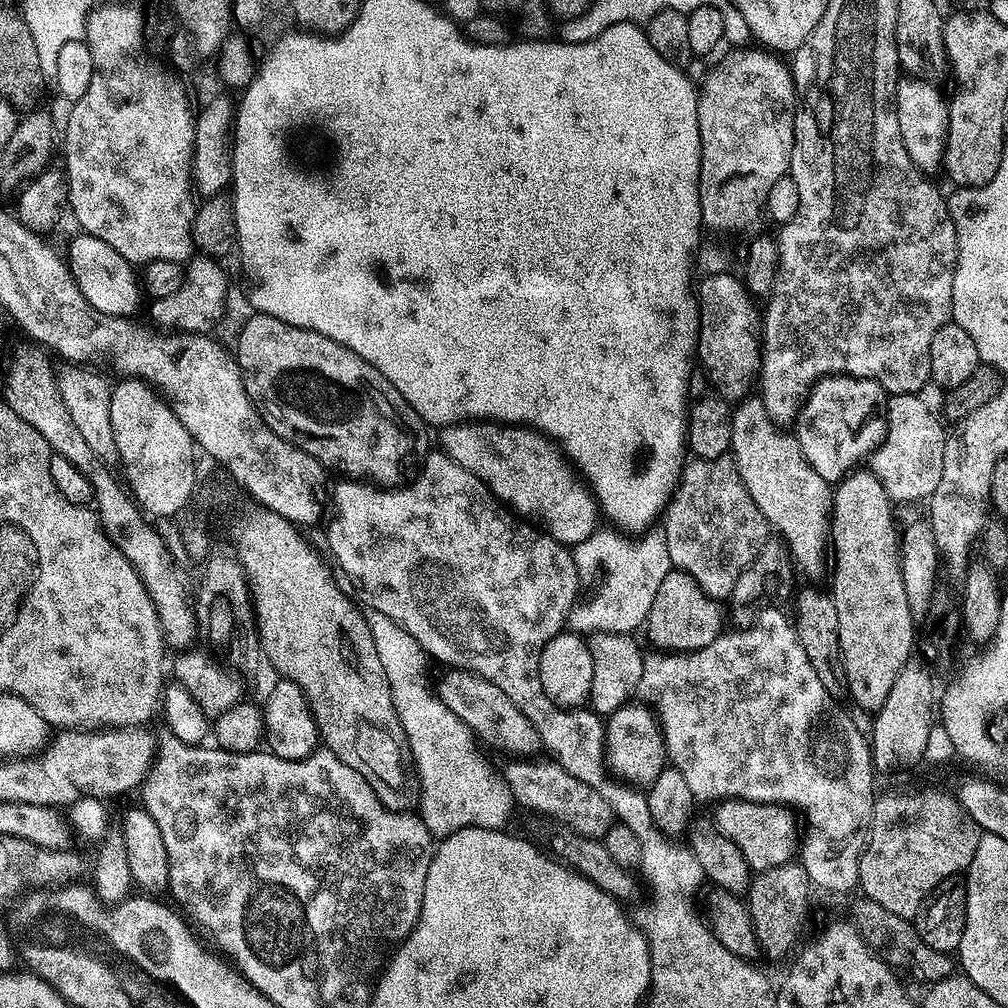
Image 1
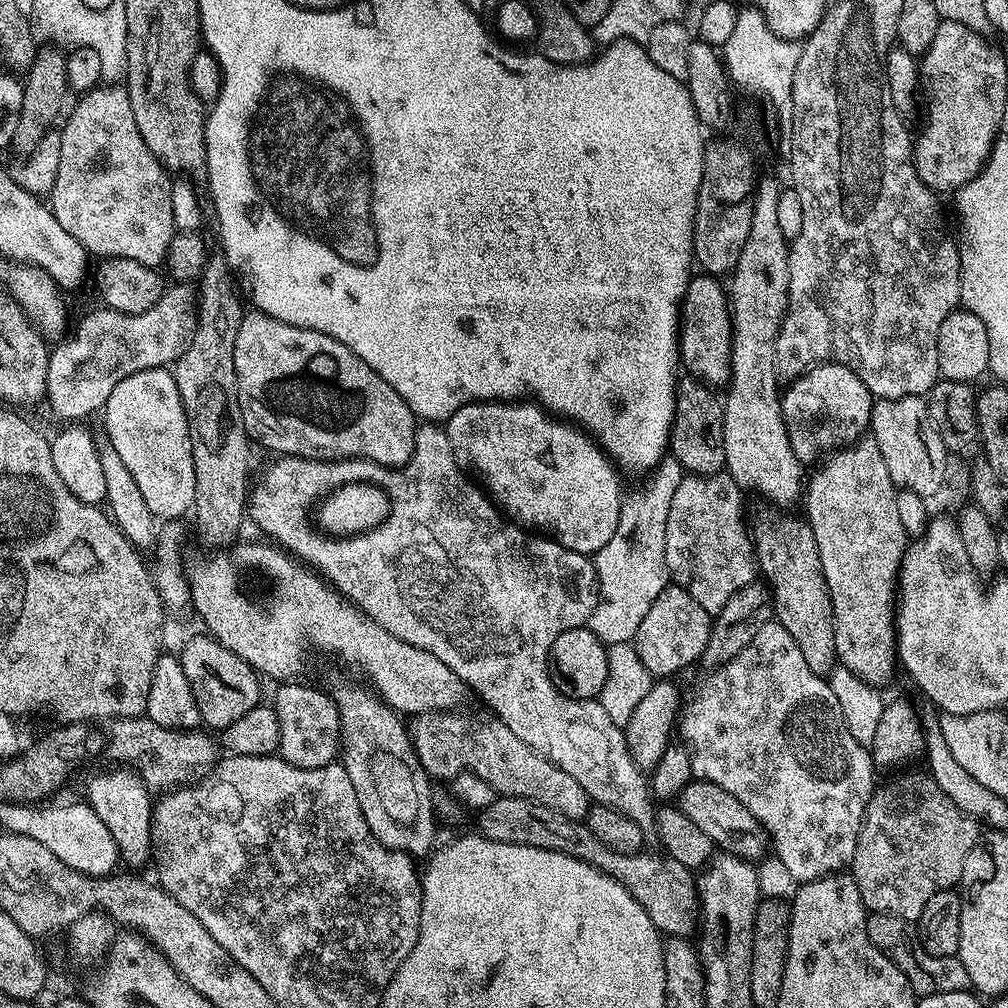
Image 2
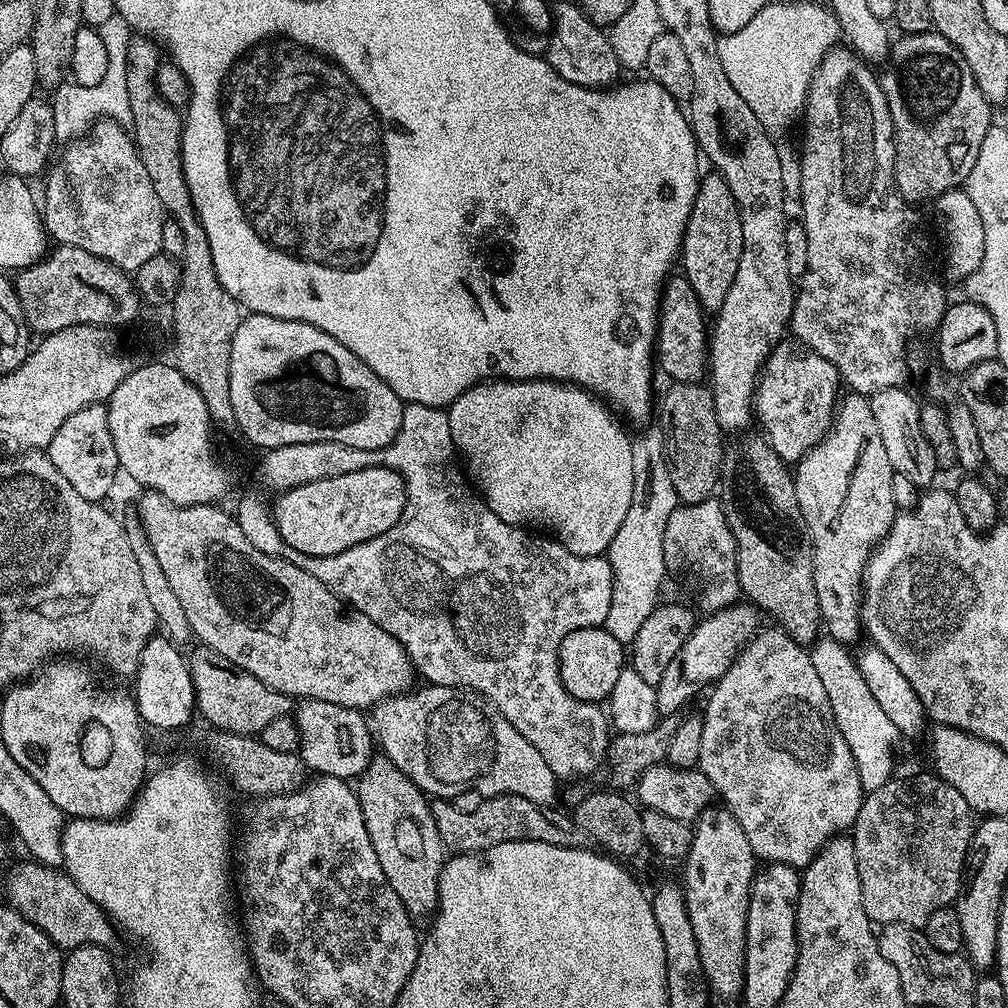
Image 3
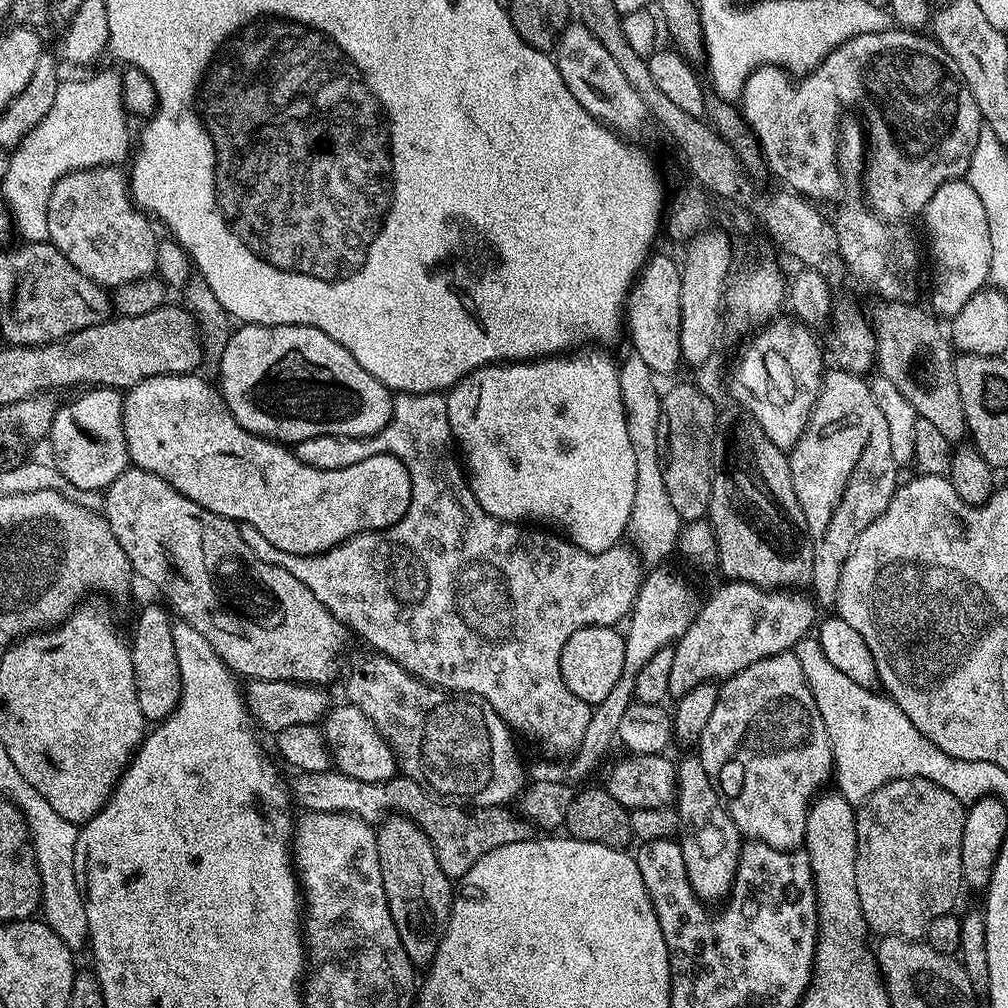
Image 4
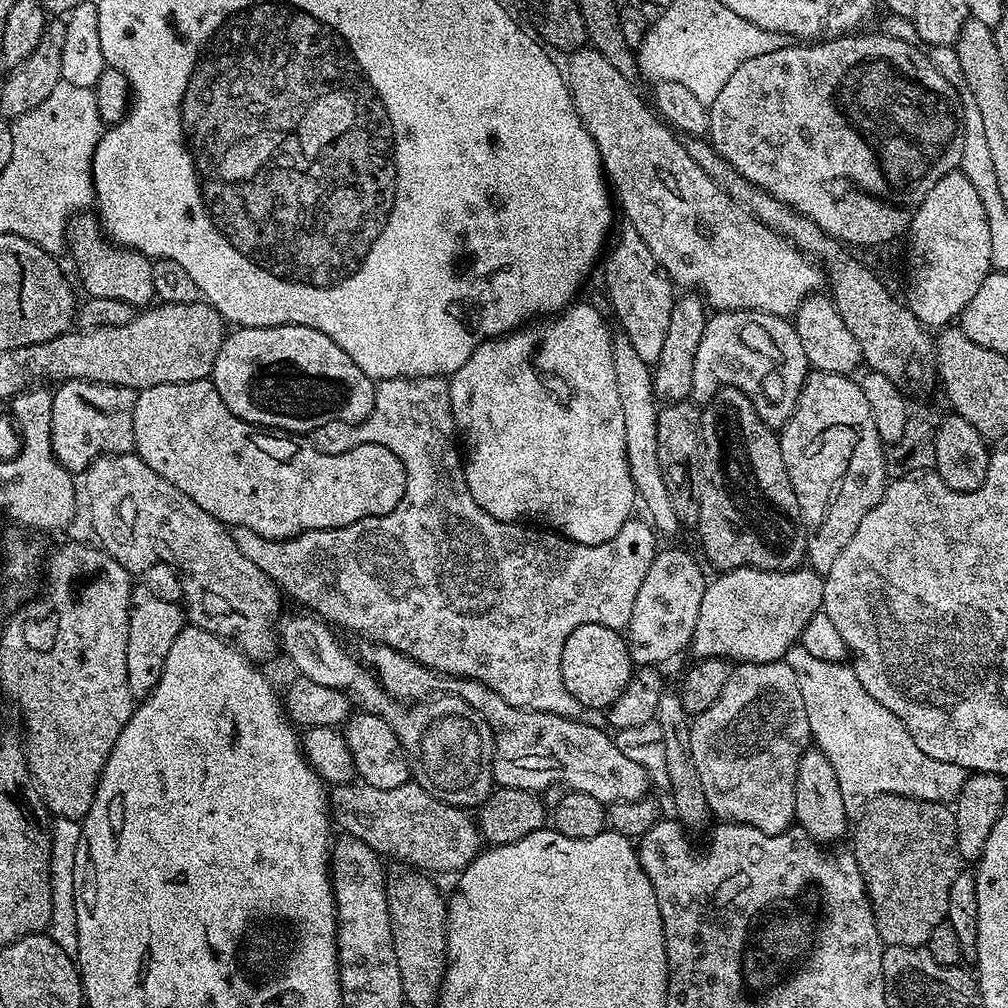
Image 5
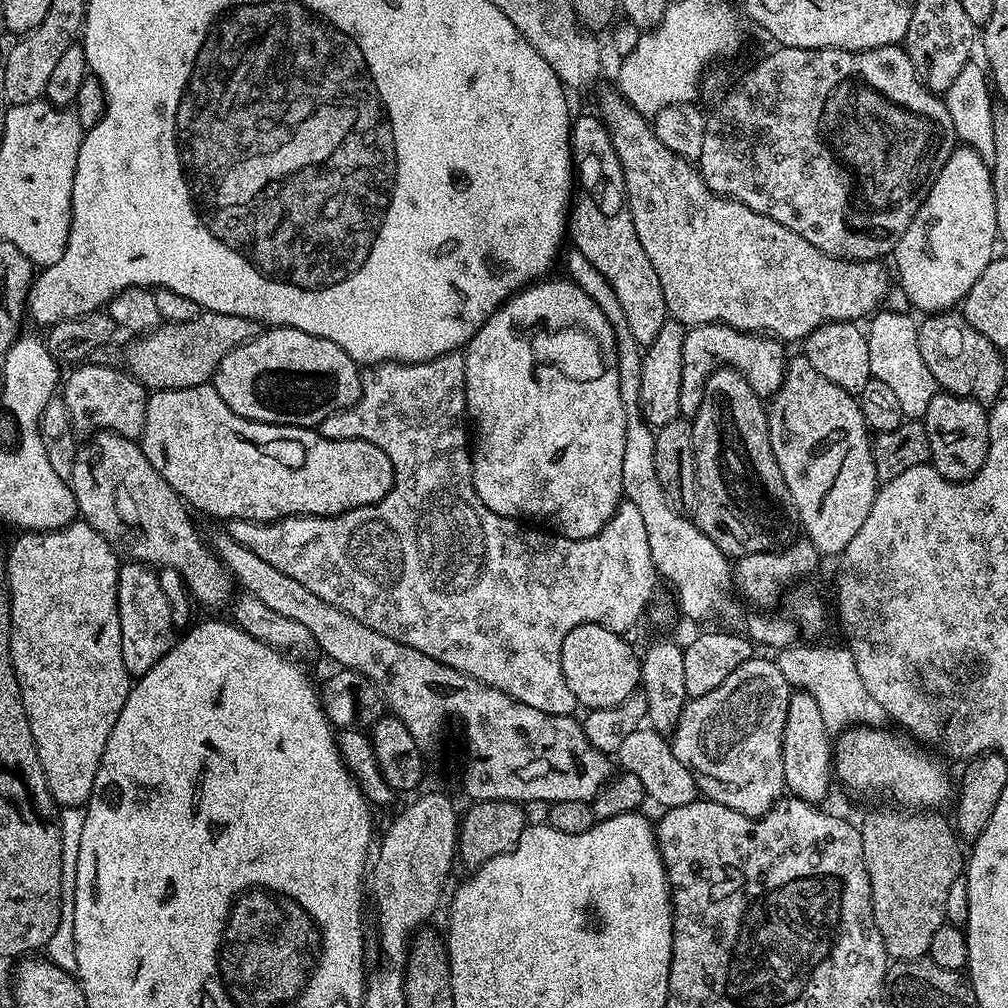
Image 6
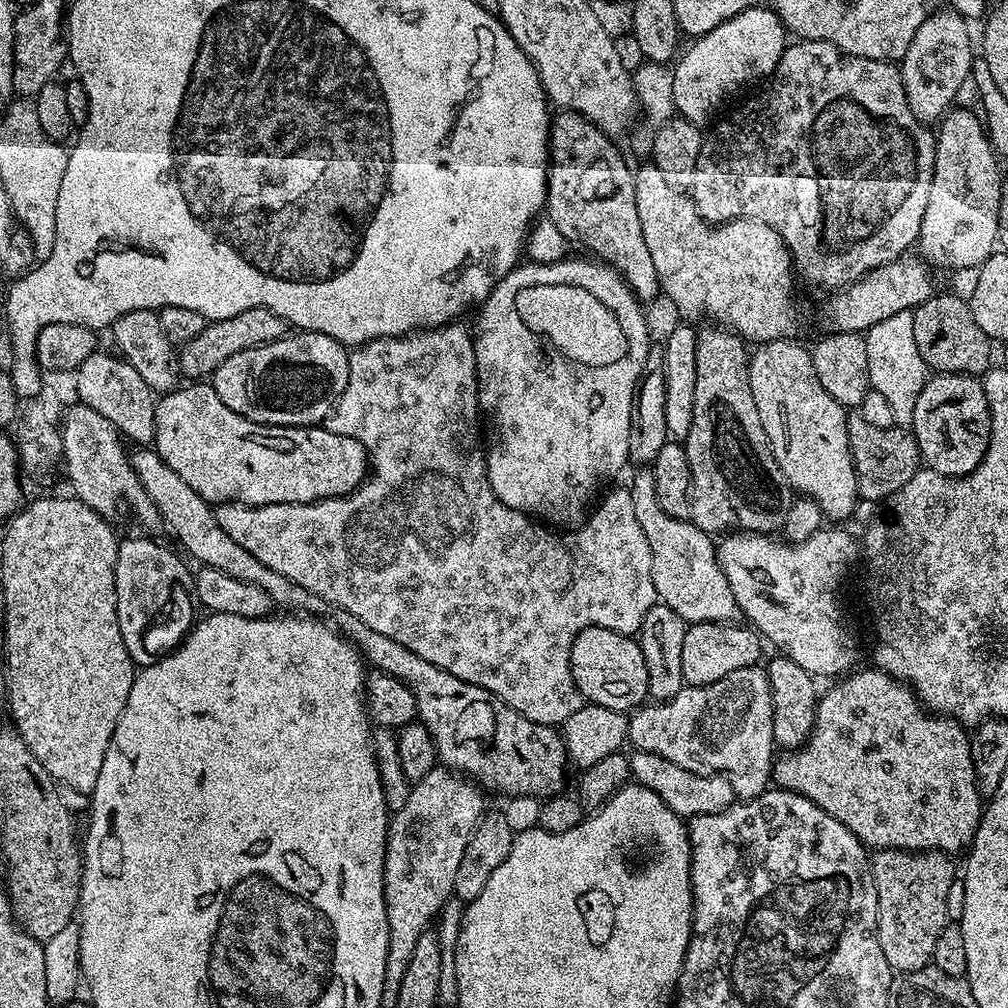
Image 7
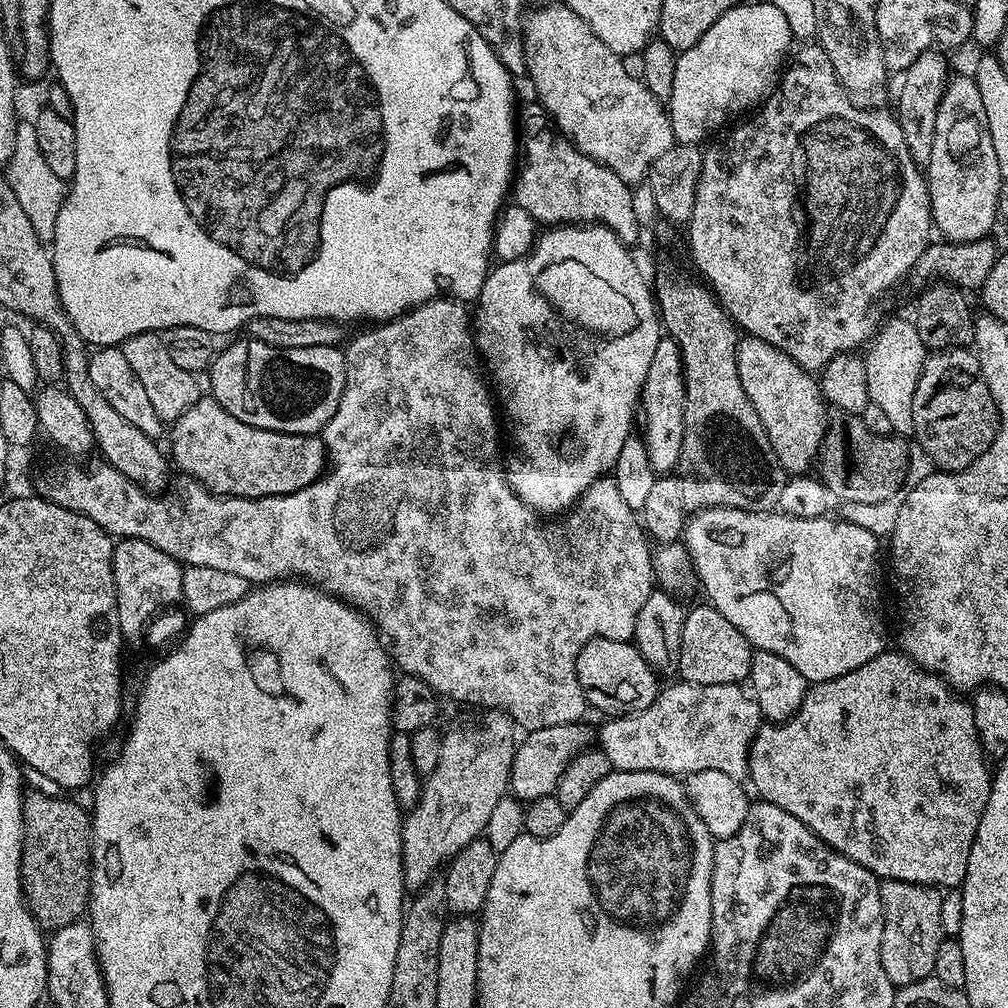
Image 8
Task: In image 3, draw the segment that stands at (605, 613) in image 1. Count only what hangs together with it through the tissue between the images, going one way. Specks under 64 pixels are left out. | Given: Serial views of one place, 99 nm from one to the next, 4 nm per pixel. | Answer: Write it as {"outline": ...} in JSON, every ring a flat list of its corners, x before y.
{"outline":[[652,426,637,437,634,436,631,441,634,498,630,498,630,510,626,510,626,518,622,521,622,526,618,526,618,534,614,534,614,542,610,542,606,553,612,567,612,597,610,610,602,625,625,646,631,645,646,618,657,607,658,592,668,574,664,560,663,536,668,518,680,502,670,480,660,428]]}

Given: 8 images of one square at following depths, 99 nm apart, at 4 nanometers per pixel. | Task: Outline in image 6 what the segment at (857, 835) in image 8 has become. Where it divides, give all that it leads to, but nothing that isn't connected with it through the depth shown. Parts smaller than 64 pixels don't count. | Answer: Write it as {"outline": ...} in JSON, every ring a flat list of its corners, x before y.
{"outline":[[853,726,845,728,834,740,835,779,839,783,841,780,850,791,861,792,864,796,872,796,875,792,889,792,897,800,897,802,895,801,897,805,908,810,940,810,940,807,947,800,949,803,953,799,954,776,948,773,947,766,943,764,945,761,935,751,921,746,913,737,903,731,895,731,891,732,888,726]]}

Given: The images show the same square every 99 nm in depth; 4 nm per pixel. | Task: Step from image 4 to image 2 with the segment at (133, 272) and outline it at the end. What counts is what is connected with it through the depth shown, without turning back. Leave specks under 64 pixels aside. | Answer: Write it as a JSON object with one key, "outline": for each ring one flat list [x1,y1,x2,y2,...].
{"outline":[[97,86,83,93,67,113,68,121,58,132,62,155,58,161,58,178,50,193,50,207,62,230,77,240,96,258,117,256,130,258,147,268,159,269,165,263,168,247,178,229,174,222,170,194,172,184,164,165,159,164,138,134,130,98,121,86]]}

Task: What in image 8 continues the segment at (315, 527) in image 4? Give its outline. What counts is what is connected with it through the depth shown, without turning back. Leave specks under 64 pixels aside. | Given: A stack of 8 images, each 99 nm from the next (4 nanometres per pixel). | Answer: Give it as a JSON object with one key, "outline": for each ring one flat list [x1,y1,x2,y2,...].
{"outline":[[202,398,198,402,194,402,194,406,190,406,190,410,186,410,186,414,182,414,182,418,171,421,170,436,172,432,172,452,170,448,170,460,173,465,176,464,181,468,185,477,194,479,201,484,203,488,209,490,216,496,245,496,251,500,257,500,263,496,281,496,282,494,290,494,294,490,302,490,306,486,310,486,315,480,324,475,326,471,326,453,324,451,324,442,319,435,299,436,298,434,290,434,289,432,275,432,274,430,262,430,258,426,250,426,246,422,242,422,238,418,234,418,234,414,230,414,219,404,217,400,211,398]]}

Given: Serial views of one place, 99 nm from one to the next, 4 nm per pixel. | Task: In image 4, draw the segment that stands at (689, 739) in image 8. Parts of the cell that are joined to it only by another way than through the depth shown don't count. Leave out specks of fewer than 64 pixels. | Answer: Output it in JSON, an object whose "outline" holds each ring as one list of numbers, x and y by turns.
{"outline":[[795,651,774,654,770,658,762,658,754,662,754,666,746,666,736,676,723,681,719,685,718,702,714,702,714,711,710,714,710,722,706,722,706,730,702,730,698,755,710,782,719,792,724,807,727,808,730,818,734,818,734,826,738,826,741,837,749,841,761,840,766,846,774,846,774,850,791,852,799,849,806,834,806,818,808,806,814,797,825,787,824,783,831,781,834,776,832,767,832,751,830,750,830,736,826,734,826,726,822,723,822,714,818,714,818,702,814,702,814,694,810,694,810,686,806,682,806,674,802,674,802,666,798,662]]}

